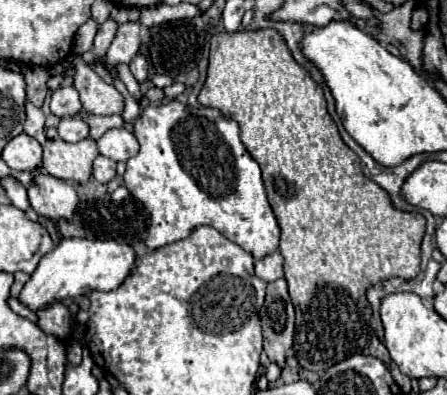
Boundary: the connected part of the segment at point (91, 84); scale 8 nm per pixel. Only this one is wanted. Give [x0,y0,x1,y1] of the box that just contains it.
[72,52,124,115]

